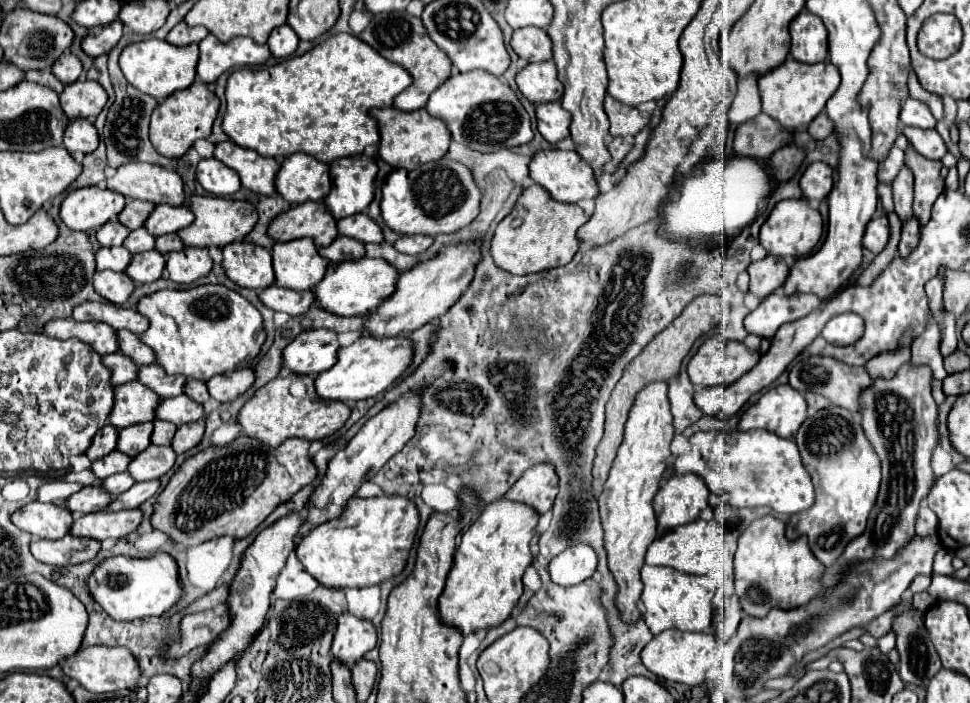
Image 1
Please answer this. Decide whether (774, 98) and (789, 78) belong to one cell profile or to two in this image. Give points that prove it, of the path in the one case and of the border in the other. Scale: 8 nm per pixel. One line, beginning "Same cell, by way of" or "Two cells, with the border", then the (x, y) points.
Same cell, by way of (772, 81)

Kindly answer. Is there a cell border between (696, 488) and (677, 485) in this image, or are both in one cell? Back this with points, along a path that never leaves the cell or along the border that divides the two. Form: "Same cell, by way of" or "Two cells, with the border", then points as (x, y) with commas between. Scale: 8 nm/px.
Same cell, by way of (687, 488)

